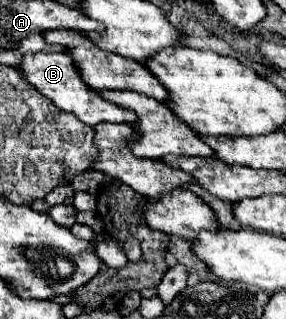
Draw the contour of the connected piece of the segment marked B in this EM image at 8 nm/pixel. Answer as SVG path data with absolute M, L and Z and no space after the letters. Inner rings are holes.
M26 53L20 63L20 69L26 75L26 79L58 109L74 113L86 125L98 125L102 121L110 121L110 123L134 121L134 113L130 113L130 109L118 109L116 105L110 105L110 101L102 99L98 91L90 89L82 81L82 75L78 75L78 67L74 65L74 59L68 53Z

